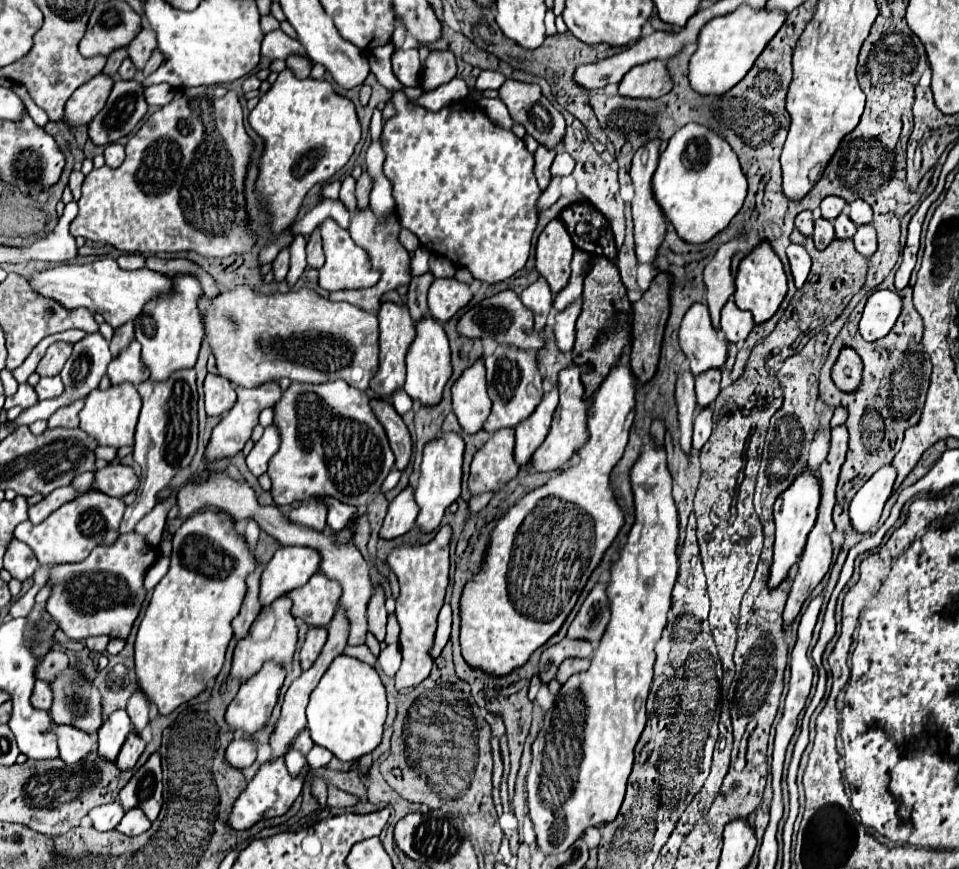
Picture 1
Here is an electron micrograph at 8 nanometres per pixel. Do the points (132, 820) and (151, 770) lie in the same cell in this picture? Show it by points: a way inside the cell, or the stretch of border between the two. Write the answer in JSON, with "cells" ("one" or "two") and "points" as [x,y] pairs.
{"cells":"two","points":[[126,812],[128,810],[133,810],[133,807],[140,807],[145,812],[146,818],[149,818],[152,822]]}

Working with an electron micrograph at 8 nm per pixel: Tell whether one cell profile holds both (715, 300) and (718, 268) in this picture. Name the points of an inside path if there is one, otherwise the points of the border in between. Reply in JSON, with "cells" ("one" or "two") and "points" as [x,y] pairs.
{"cells":"one","points":[[714,284]]}

